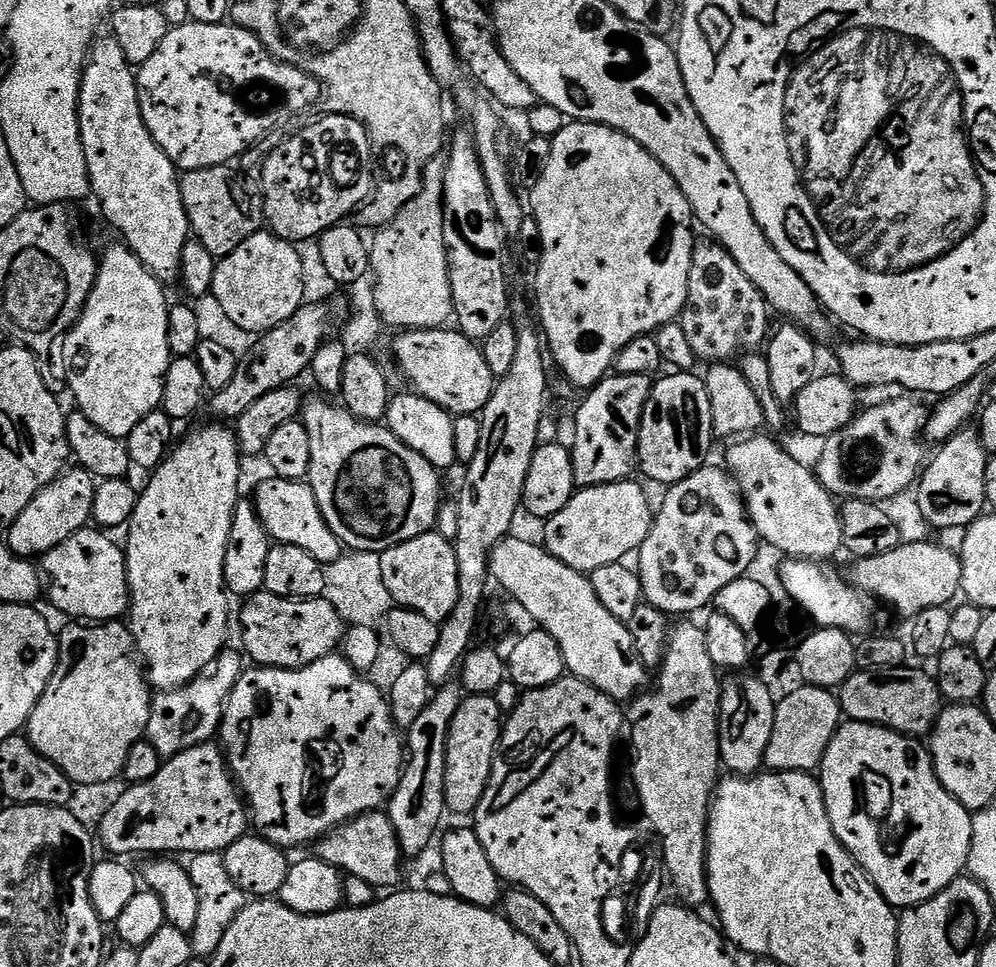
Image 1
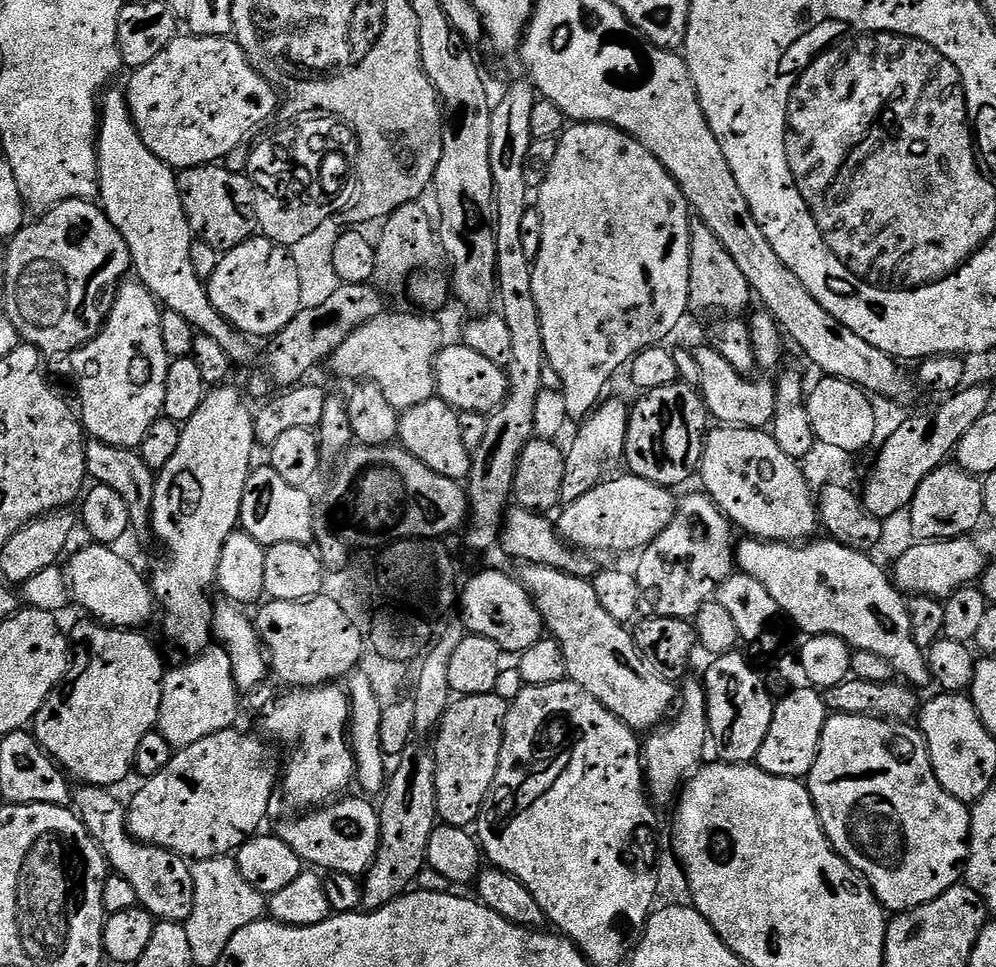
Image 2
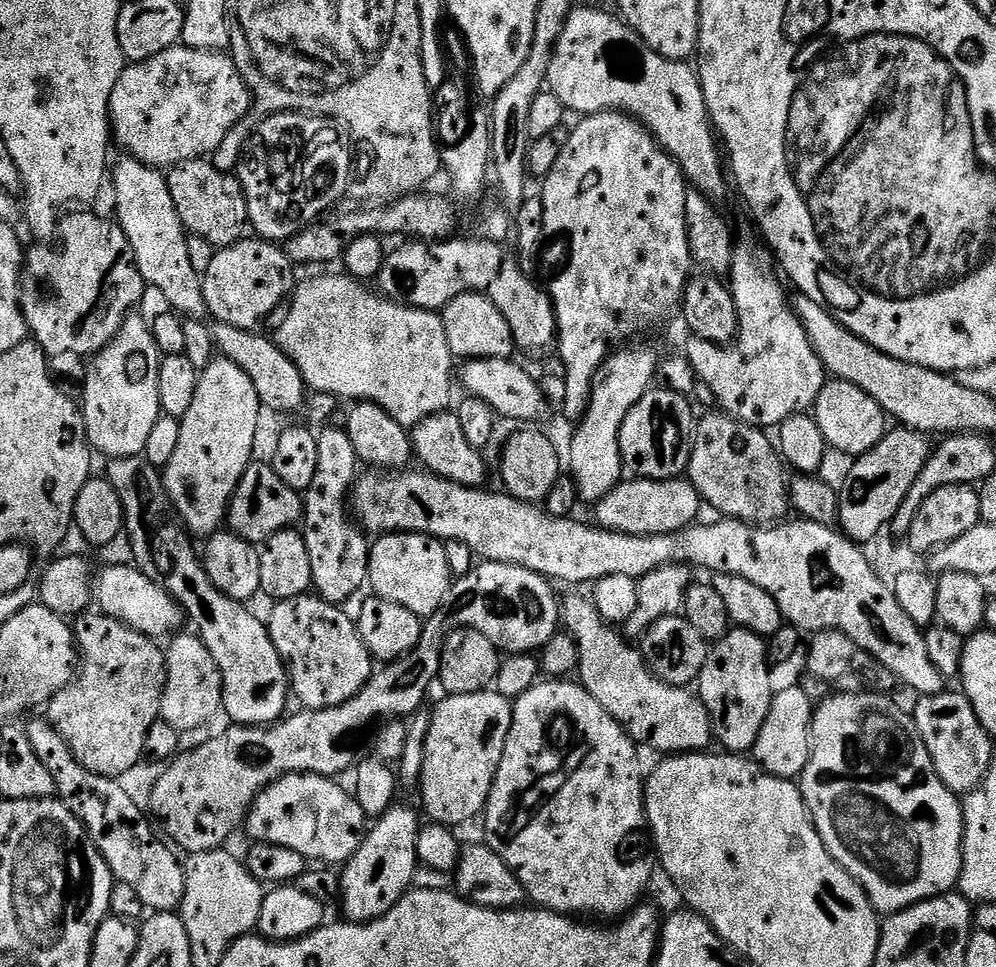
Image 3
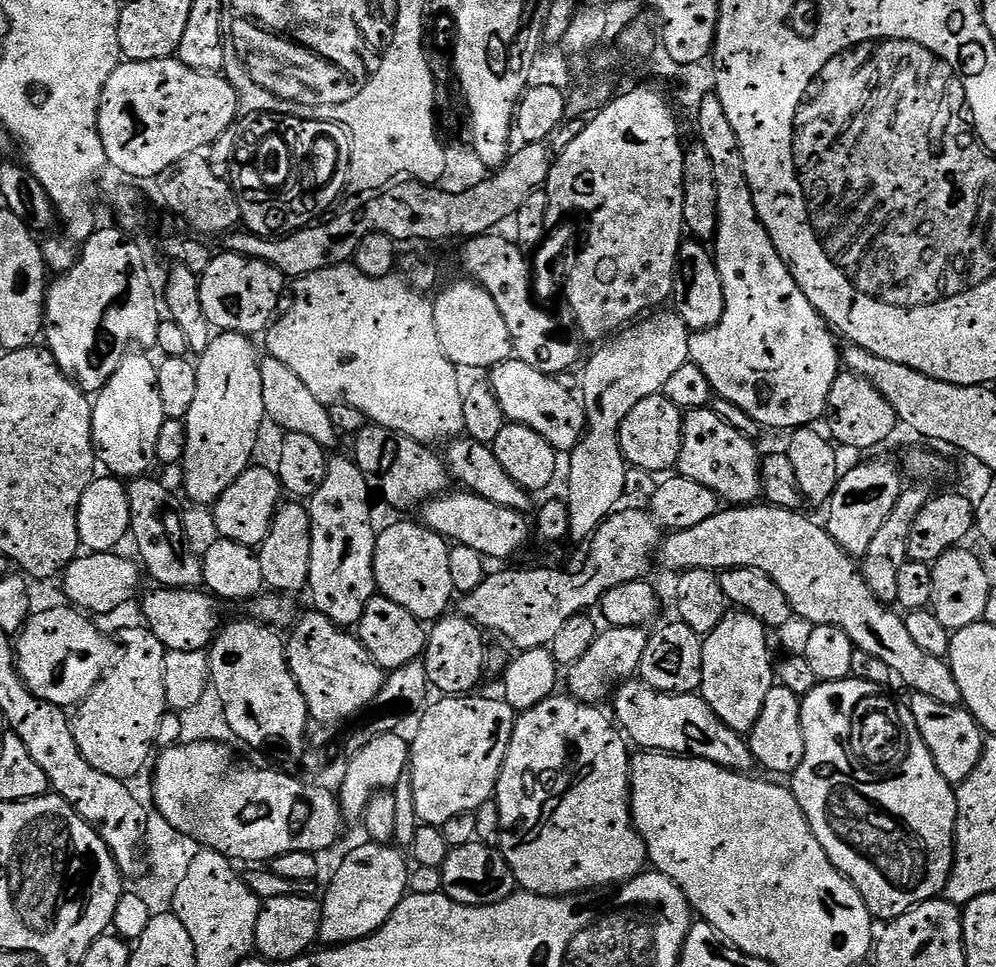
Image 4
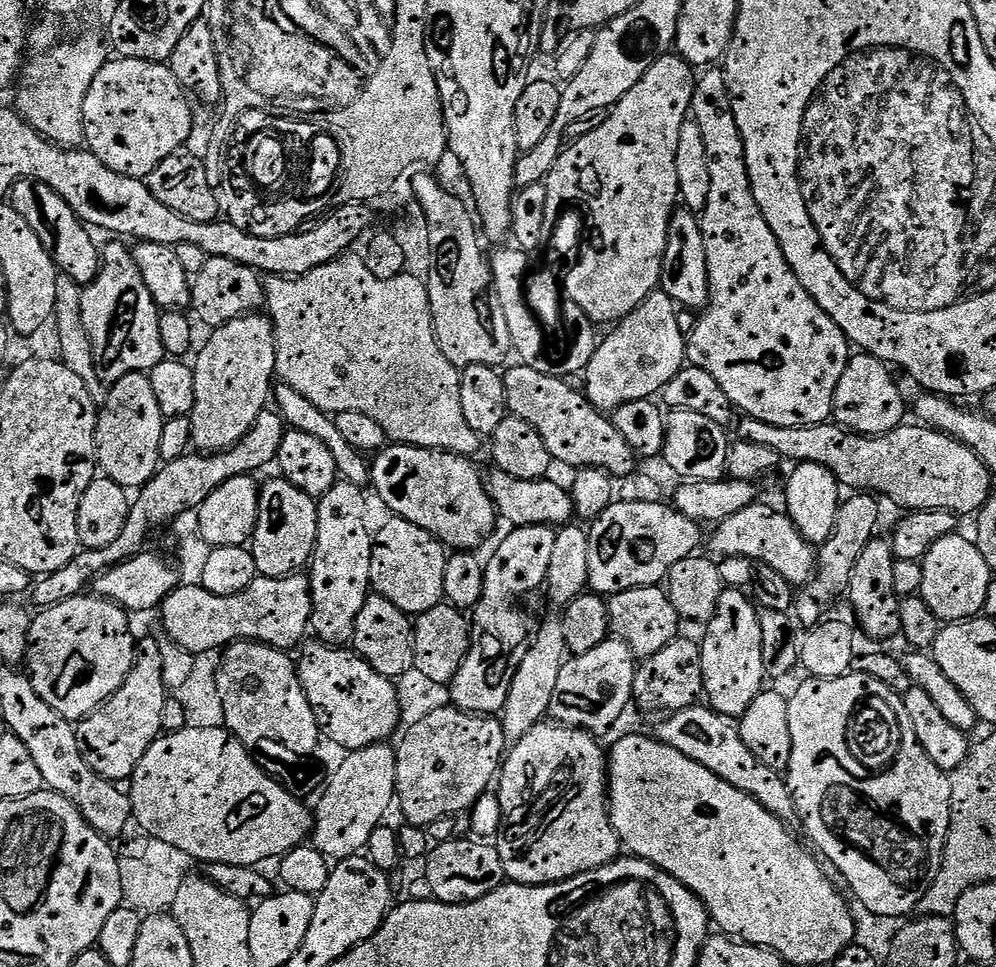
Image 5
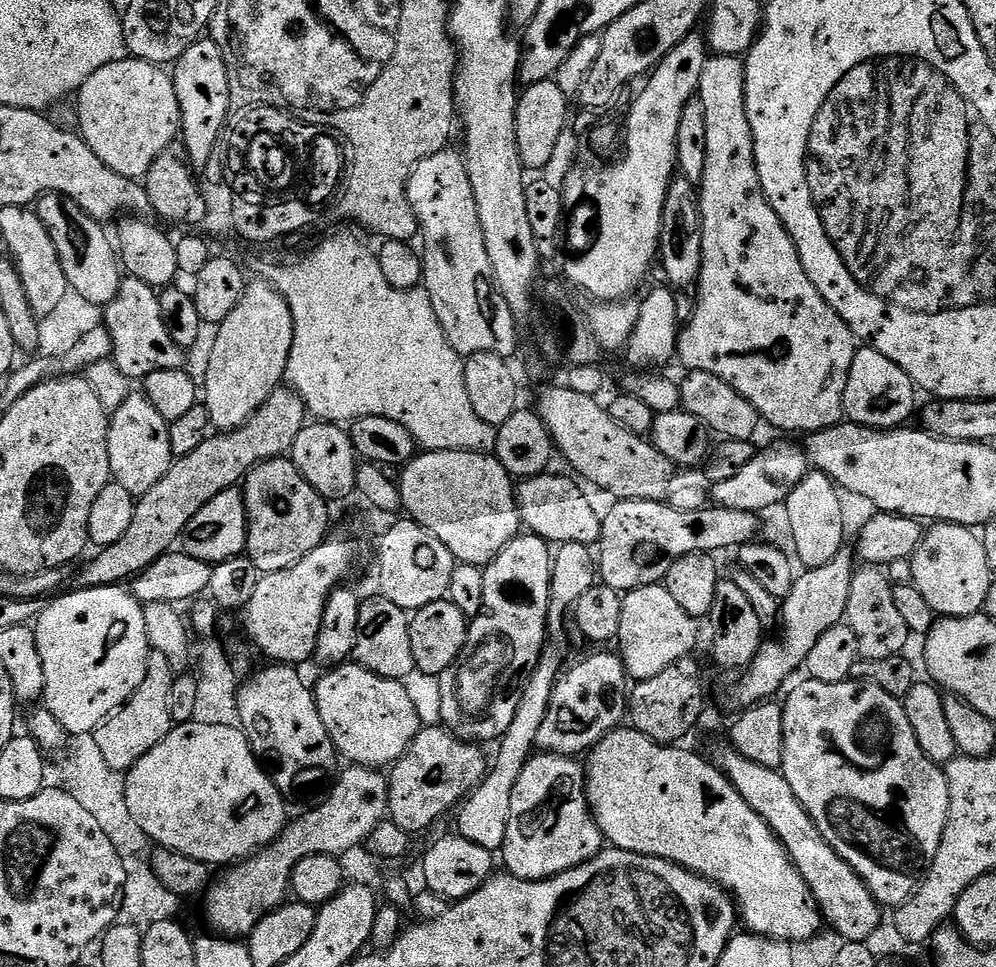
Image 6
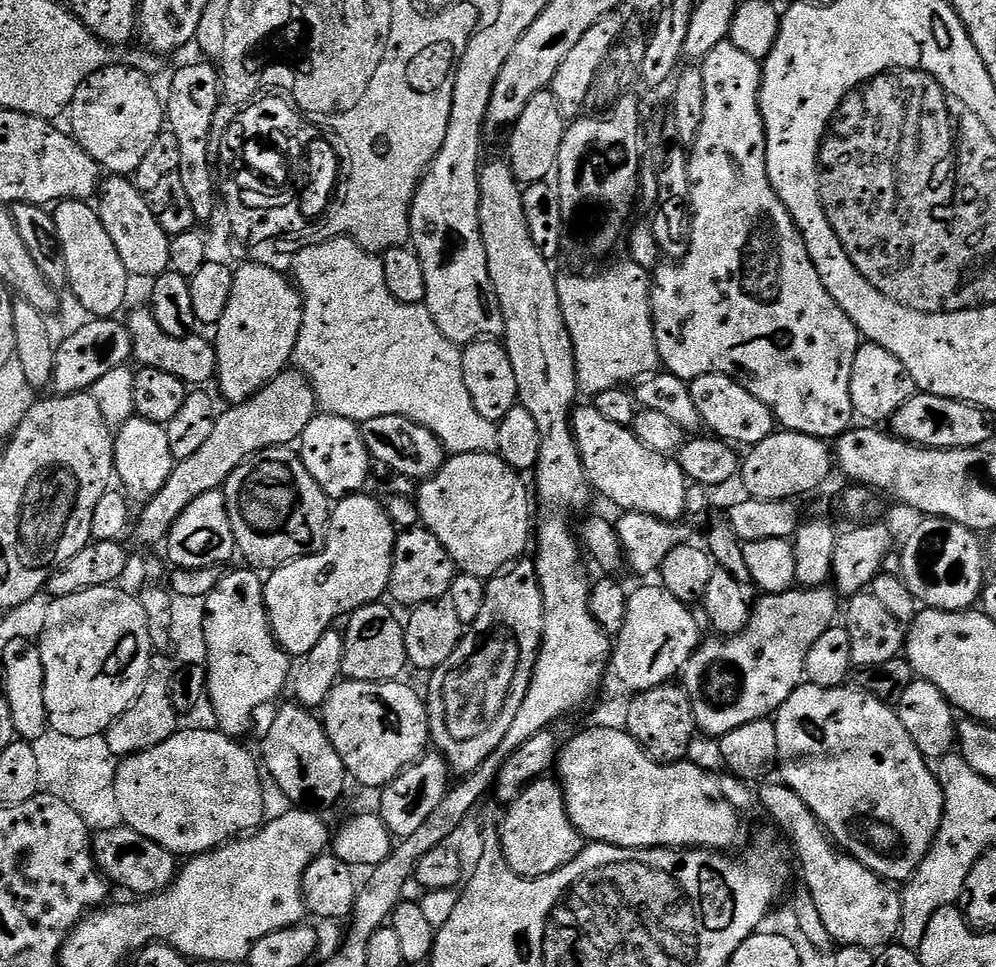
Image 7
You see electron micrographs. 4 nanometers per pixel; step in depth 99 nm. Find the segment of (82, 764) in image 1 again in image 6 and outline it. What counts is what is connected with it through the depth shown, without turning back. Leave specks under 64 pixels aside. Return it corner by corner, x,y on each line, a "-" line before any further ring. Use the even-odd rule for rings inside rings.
149,651
148,669
146,678
142,678
142,686
138,686
131,698
96,729
94,739
98,749
102,750
107,765
114,771
127,773
146,753
154,750
154,746
158,746
166,734
172,732
174,725
170,714
170,690
173,679
174,673
170,662
166,662
166,654

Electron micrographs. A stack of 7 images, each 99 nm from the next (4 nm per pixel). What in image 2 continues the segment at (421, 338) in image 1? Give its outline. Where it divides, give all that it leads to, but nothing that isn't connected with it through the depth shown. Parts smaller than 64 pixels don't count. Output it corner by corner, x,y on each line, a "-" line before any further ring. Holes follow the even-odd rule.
463,342
449,343
435,356
435,395
457,413
491,414
508,397
508,374
501,365
490,362
478,350
470,350

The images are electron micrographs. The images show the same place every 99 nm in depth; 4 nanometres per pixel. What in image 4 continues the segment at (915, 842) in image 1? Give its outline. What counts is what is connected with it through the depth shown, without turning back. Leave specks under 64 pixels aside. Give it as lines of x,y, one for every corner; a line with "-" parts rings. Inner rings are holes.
855,678
847,680
825,680
816,683
800,702
802,710
802,738
806,742
806,754
796,772
791,773
790,787
798,806
802,806
802,814
810,822
814,830
814,838
822,842
822,850
830,858
832,865
855,886
858,894
866,902
870,914
880,922
897,920
914,906
927,900
935,900
943,893
952,873
952,862
956,854
956,788
938,774
938,766
934,766
934,758
930,750
926,750
926,742
922,742
922,734
918,734
918,726
912,717
911,707
899,704
891,691
874,686
870,682
862,682

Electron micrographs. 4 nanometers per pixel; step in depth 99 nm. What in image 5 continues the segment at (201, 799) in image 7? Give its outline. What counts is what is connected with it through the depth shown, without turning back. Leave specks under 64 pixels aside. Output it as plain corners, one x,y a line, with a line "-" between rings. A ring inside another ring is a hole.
185,726
177,732
162,734
142,754
130,787
135,823
140,823
145,833
185,851
193,861
204,860
205,865
254,868
263,865
263,860
283,858
290,849
301,847
312,834
314,816
304,805
307,803
293,796
276,777
268,775
248,747
224,726
212,729

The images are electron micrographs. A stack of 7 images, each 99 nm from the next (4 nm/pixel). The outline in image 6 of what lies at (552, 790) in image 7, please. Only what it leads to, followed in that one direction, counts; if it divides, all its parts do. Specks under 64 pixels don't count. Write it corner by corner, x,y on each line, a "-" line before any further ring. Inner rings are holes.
552,752
533,755
521,770
514,786
503,830
502,855
504,864
508,867
505,868
507,875
517,876
520,880
549,880
551,876
562,874
595,858
605,847
606,841
588,806
586,772
581,761
570,756
556,756

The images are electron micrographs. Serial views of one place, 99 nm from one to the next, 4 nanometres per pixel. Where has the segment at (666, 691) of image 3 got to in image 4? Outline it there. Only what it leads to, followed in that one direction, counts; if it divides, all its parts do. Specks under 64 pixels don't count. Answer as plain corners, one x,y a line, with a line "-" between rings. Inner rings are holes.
633,678
623,681
615,689
614,700
615,696
615,723
637,749
667,752
678,756
689,755
697,760
714,762
723,768
745,774
753,771
754,761
752,752
748,749
747,739
722,722
722,718
700,694
675,696
672,692
656,692
648,684

